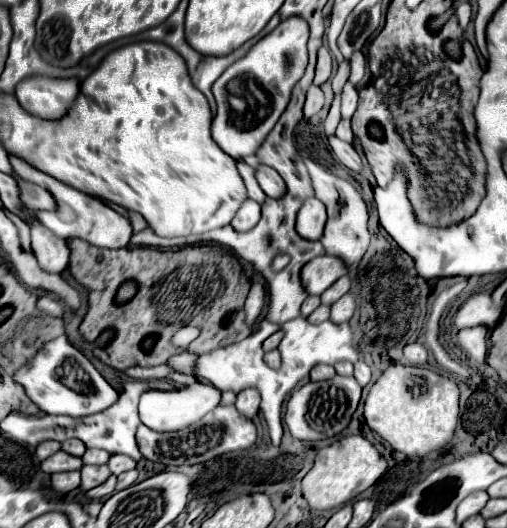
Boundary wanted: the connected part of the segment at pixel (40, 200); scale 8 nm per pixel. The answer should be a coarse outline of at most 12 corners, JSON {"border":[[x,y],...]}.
{"border":[[23,183],[23,201],[31,209],[55,209],[43,187]]}

